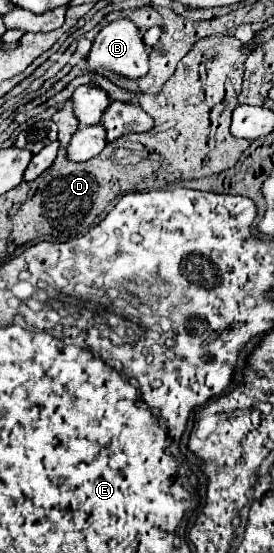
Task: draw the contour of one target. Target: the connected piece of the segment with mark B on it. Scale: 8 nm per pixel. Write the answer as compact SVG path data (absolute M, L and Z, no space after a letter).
M126 18L116 20L112 24L104 26L98 32L98 36L92 42L92 50L90 50L88 58L86 58L86 62L94 72L108 70L108 72L112 72L116 76L122 76L122 78L128 78L128 80L142 78L148 72L148 52L144 48L140 30Z

